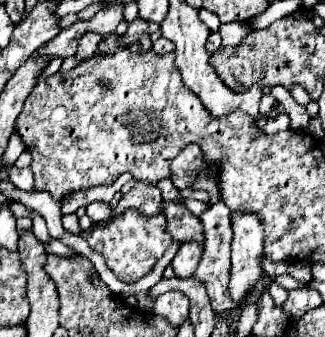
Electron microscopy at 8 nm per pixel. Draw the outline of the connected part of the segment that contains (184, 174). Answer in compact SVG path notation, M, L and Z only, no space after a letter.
M189 144L171 162L171 180L177 190L193 188L211 192L211 204L221 200L217 192L217 166L203 162L203 152L197 144Z

